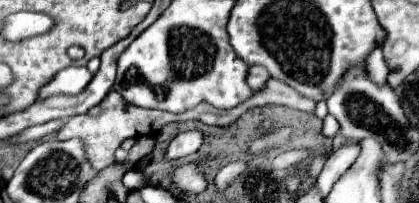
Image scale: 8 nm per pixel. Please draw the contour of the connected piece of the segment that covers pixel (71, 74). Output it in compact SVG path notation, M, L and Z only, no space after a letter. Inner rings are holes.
M70 65L70 67L66 67L66 69L62 69L46 87L40 89L38 99L48 99L50 95L60 95L60 93L76 95L76 93L80 93L90 81L92 81L92 73L88 71L88 67Z

